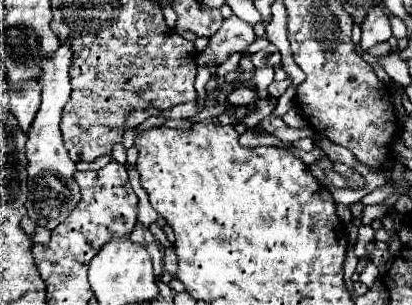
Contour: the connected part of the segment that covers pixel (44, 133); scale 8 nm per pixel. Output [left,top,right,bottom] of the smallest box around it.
[27,43,81,229]

